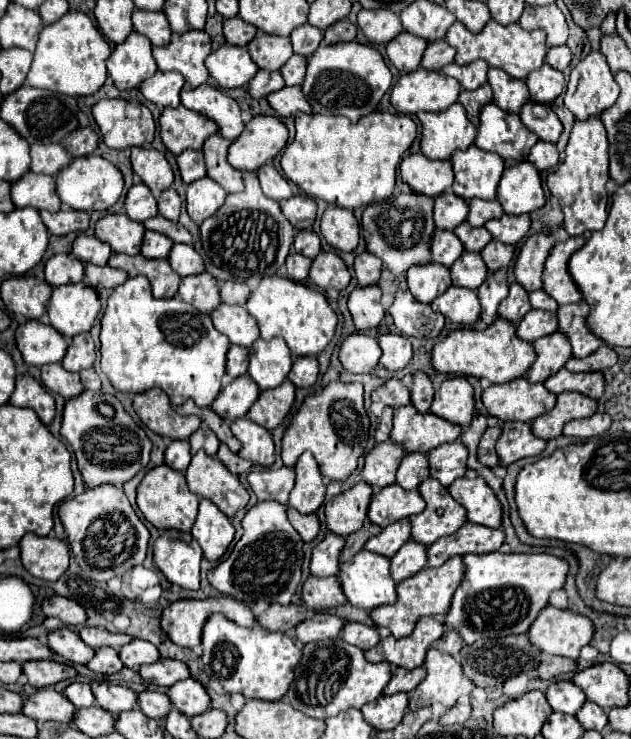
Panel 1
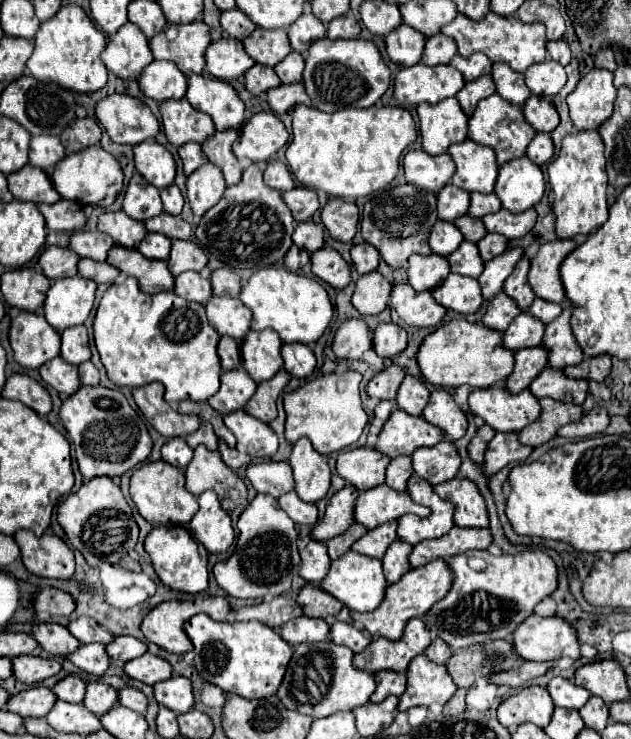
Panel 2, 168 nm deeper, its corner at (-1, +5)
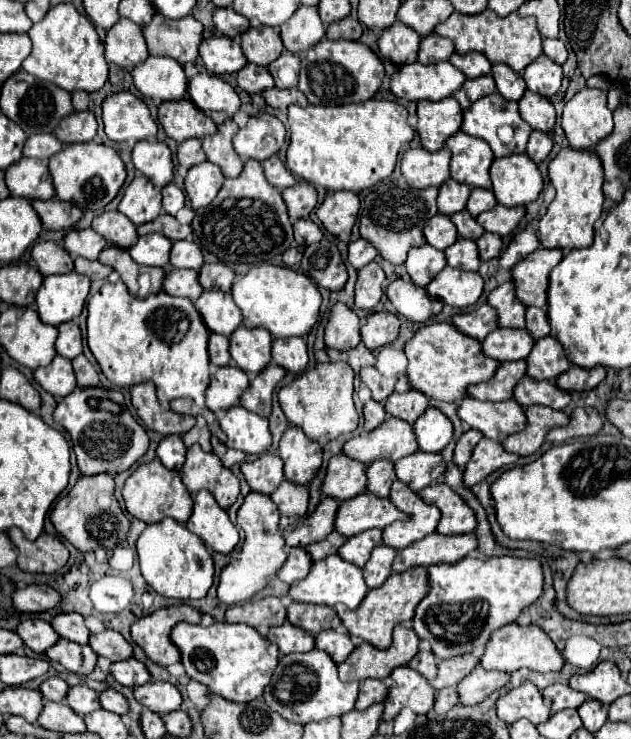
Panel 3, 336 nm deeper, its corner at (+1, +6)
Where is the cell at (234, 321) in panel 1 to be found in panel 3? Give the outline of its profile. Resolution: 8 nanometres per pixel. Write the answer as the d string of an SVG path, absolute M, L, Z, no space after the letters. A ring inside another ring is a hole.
M209 290L199 296L195 308L203 316L205 326L217 334L233 334L241 324L241 312L233 306L233 298L229 292Z

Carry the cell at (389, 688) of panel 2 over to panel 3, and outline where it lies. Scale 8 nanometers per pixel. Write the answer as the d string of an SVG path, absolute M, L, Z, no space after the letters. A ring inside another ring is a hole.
M363 680L361 688L359 688L359 698L357 698L355 708L365 710L371 704L383 702L385 696L387 696L387 686L385 686L383 680Z

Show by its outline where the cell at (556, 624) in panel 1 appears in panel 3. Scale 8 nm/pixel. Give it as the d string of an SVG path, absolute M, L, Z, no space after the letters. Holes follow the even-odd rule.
M507 624L501 630L495 630L487 642L487 648L479 660L479 664L485 670L497 670L497 672L515 672L521 668L529 668L535 672L559 672L565 664L561 652L553 646L549 636L545 636L543 630L537 626L517 626L517 624Z

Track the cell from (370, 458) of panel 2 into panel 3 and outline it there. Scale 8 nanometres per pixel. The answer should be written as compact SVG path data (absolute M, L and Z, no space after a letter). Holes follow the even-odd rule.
M337 454L327 464L321 494L335 500L349 500L365 492L365 484L367 484L365 466L343 454Z

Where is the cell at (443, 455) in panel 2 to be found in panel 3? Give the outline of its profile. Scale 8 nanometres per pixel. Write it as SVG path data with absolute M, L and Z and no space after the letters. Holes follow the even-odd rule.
M415 452L395 462L395 476L397 480L405 482L413 492L435 484L443 478L445 466L441 454L425 454Z

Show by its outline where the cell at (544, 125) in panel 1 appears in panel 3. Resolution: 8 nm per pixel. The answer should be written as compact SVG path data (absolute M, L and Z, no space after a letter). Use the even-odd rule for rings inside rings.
M527 90L519 100L519 114L533 130L547 132L555 124L553 104L545 96L535 94L531 90Z

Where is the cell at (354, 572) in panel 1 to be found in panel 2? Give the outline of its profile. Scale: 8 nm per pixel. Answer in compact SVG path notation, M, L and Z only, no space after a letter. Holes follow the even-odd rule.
M347 551L347 555L343 555L331 563L331 569L319 587L325 589L327 593L331 593L335 599L339 599L351 611L363 613L363 611L373 611L375 607L379 607L379 603L383 601L383 595L385 595L387 581L383 575L381 559L371 559L371 557L359 555L357 551Z

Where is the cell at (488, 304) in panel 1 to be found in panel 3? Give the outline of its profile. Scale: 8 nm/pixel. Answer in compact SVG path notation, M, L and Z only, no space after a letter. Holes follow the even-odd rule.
M527 224L521 232L517 232L513 236L509 248L499 258L499 268L501 270L511 270L519 260L523 260L525 256L529 256L537 248L539 248L539 242L537 242L535 228L533 228L533 224Z

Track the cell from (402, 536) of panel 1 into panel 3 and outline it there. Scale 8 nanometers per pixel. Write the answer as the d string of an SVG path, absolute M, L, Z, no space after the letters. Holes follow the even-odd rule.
M371 528L371 530L365 530L361 534L347 538L345 546L341 546L339 550L339 556L347 558L347 562L353 562L355 566L365 566L371 550L379 544L381 544L381 530Z

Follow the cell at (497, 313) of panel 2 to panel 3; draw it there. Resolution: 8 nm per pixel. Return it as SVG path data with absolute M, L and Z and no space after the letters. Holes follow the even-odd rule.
M483 304L471 312L465 312L465 314L455 314L451 318L453 326L463 332L465 336L469 338L475 338L475 340L483 340L489 332L493 332L497 328L497 312Z

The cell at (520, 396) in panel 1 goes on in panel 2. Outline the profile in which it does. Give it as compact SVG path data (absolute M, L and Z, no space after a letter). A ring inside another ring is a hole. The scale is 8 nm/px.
M507 387L473 389L469 395L473 415L485 419L495 431L521 431L525 425L539 419L539 401L529 389L511 395Z

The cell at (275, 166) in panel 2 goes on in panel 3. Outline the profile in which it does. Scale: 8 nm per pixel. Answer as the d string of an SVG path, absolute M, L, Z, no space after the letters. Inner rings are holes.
M271 156L263 162L265 168L265 178L277 188L277 190L285 190L289 186L293 186L297 180L295 176L287 170L287 166L279 160L279 156Z

